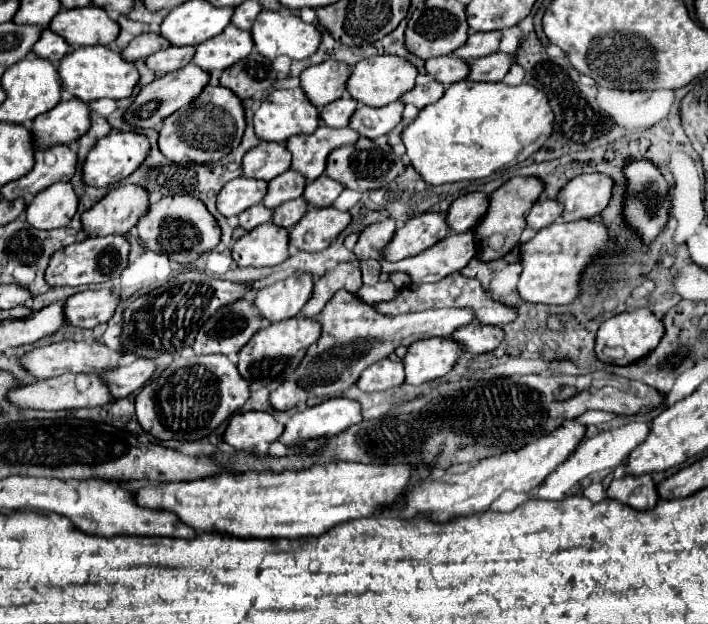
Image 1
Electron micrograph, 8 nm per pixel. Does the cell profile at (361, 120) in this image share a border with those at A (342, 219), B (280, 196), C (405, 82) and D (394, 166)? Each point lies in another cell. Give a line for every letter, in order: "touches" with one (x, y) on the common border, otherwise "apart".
A: apart
B: apart
C: touches (379, 105)
D: touches (366, 137)

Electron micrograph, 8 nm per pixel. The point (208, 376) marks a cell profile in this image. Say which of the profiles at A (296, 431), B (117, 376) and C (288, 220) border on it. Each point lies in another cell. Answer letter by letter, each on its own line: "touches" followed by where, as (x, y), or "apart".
A: apart
B: touches (147, 383)
C: apart

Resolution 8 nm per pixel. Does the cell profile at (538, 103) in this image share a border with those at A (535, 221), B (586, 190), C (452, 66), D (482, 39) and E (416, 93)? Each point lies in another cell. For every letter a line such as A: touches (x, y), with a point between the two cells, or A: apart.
A: apart
B: apart
C: touches (457, 81)
D: apart
E: touches (436, 100)

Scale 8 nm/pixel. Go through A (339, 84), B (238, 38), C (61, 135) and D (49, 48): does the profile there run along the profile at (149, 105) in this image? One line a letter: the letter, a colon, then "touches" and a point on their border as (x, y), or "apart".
A: apart
B: touches (201, 67)
C: apart
D: apart

